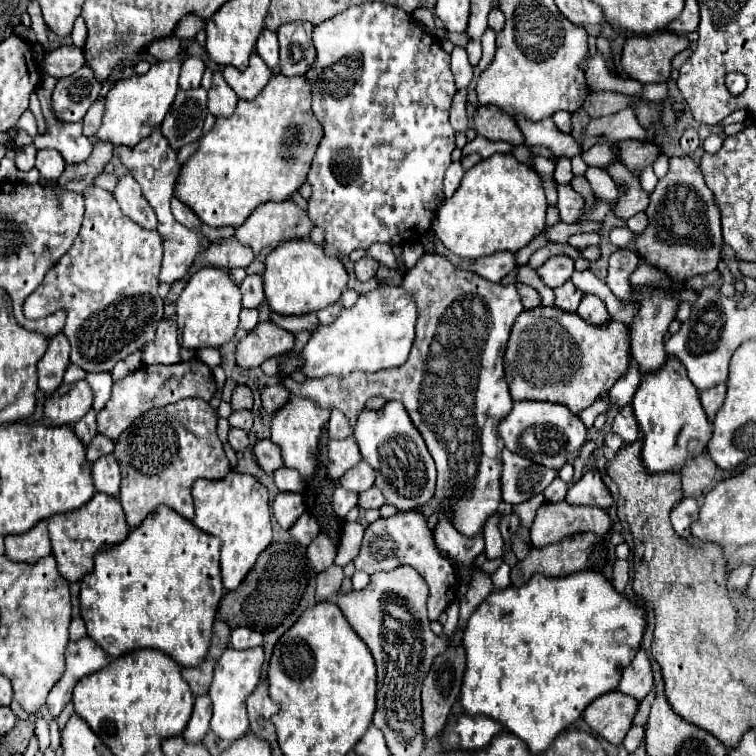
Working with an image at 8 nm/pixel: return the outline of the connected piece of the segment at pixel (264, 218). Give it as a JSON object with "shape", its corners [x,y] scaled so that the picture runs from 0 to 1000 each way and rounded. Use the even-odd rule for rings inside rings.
{"shape":[[[386,265],[352,267],[341,272],[317,302],[312,302],[312,315],[341,336],[357,323],[373,323],[384,315],[405,315],[413,302],[415,294],[407,288],[407,280]]]}

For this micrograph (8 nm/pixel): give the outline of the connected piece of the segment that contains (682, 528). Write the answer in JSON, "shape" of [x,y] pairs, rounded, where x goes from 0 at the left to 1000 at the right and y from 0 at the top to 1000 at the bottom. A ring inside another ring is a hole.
{"shape":[[[905,659],[905,661],[889,675],[889,680],[886,680],[886,688],[889,688],[892,701],[894,701],[902,712],[907,712],[907,714],[915,714],[915,712],[913,712],[913,709],[915,709],[913,693],[915,693],[918,688],[923,688],[923,672],[926,672],[923,661],[918,661],[918,659]]]}

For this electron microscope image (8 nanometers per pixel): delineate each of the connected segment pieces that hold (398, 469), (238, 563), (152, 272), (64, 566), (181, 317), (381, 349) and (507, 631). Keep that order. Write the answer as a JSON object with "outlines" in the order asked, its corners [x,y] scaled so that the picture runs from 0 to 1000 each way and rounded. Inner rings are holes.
{"outlines":[[[[526,529],[511,532],[503,542],[481,540],[468,561],[468,579],[479,606],[497,622],[497,643],[505,648],[513,667],[529,677],[548,675],[574,656],[577,616],[561,587],[561,579],[548,566],[540,545]]],[[[304,624],[294,635],[259,635],[254,646],[259,683],[257,693],[272,706],[294,714],[294,770],[299,780],[315,778],[325,765],[331,751],[339,746],[344,730],[349,730],[360,717],[360,693],[357,693],[357,656],[349,640],[336,630]]],[[[130,246],[116,249],[111,257],[114,283],[111,296],[98,317],[95,328],[61,360],[58,370],[32,399],[34,421],[56,421],[65,410],[87,410],[85,444],[95,458],[93,476],[114,492],[148,492],[153,479],[164,476],[169,468],[185,463],[193,452],[204,447],[206,431],[217,415],[217,399],[209,392],[209,360],[214,347],[214,315],[206,304],[190,304],[175,291],[169,291],[151,259]]],[[[124,653],[119,664],[114,664],[108,672],[87,677],[87,680],[71,680],[61,688],[66,717],[69,717],[69,735],[74,738],[77,757],[90,770],[103,770],[114,759],[124,754],[124,735],[156,717],[161,717],[169,709],[169,693],[164,688],[164,677],[159,672],[159,661],[140,653]]],[[[275,352],[251,365],[246,381],[233,397],[233,426],[241,447],[241,460],[265,463],[265,460],[288,460],[304,452],[315,434],[317,415],[317,384],[312,373],[291,354]]],[[[503,378],[484,389],[476,389],[474,399],[466,407],[452,410],[444,426],[434,431],[421,431],[421,437],[413,442],[410,452],[399,463],[402,487],[397,492],[405,500],[426,500],[434,495],[463,495],[468,489],[497,492],[505,487],[532,484],[540,476],[545,452],[548,452],[550,423],[553,423],[553,410],[550,410],[548,394],[532,378]]],[[[762,757],[759,762],[749,762],[749,765],[725,765],[725,762],[704,762],[698,772],[680,778],[672,775],[669,780],[653,780],[648,783],[648,788],[632,802],[632,807],[622,815],[616,836],[614,836],[614,854],[616,854],[616,889],[614,889],[614,902],[611,902],[611,937],[619,944],[643,944],[651,952],[661,955],[672,968],[677,968],[680,974],[685,974],[690,981],[696,981],[698,992],[706,997],[720,995],[730,979],[751,960],[757,958],[770,942],[772,937],[791,923],[794,918],[810,915],[817,910],[817,902],[823,897],[825,884],[833,878],[833,873],[841,868],[847,849],[852,844],[854,836],[854,807],[849,802],[841,802],[839,796],[833,796],[825,786],[815,783],[812,775],[807,772],[807,767],[802,767],[802,762],[791,762],[788,757]],[[817,833],[825,833],[825,844],[817,841]]]]}

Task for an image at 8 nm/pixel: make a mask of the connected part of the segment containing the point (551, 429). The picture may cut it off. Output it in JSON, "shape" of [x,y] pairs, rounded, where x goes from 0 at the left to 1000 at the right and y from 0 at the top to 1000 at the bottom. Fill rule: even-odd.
{"shape":[[[680,532],[675,548],[659,561],[659,577],[675,598],[696,603],[722,619],[741,622],[775,585],[775,563],[749,537],[730,532]]]}

